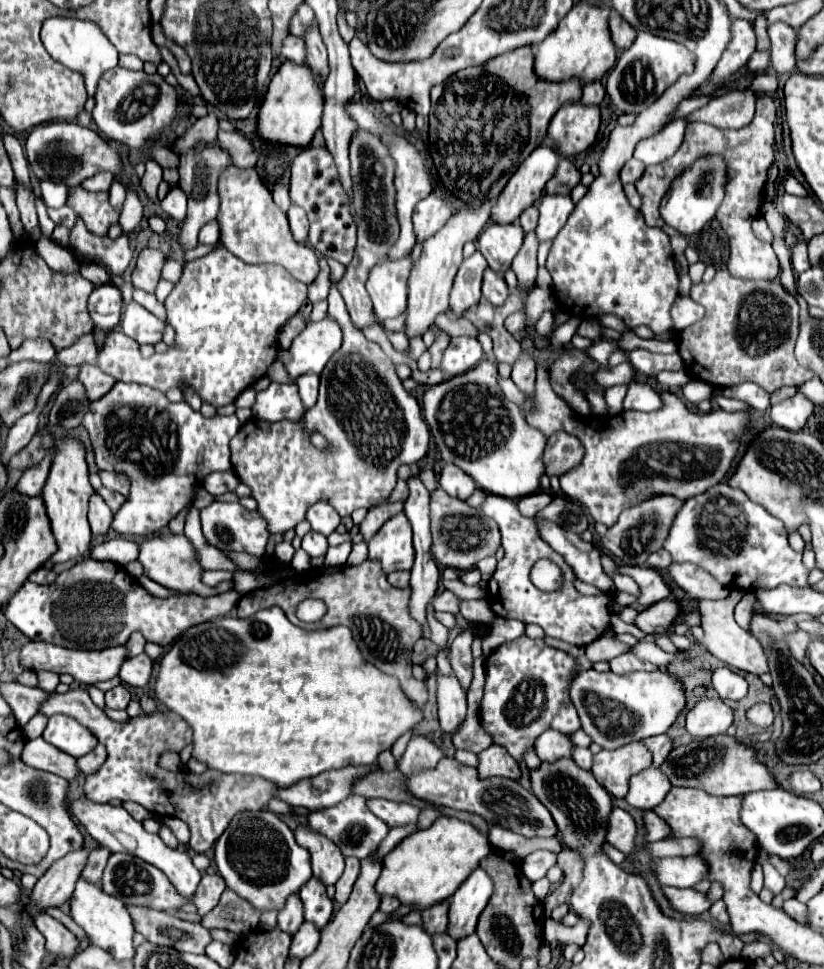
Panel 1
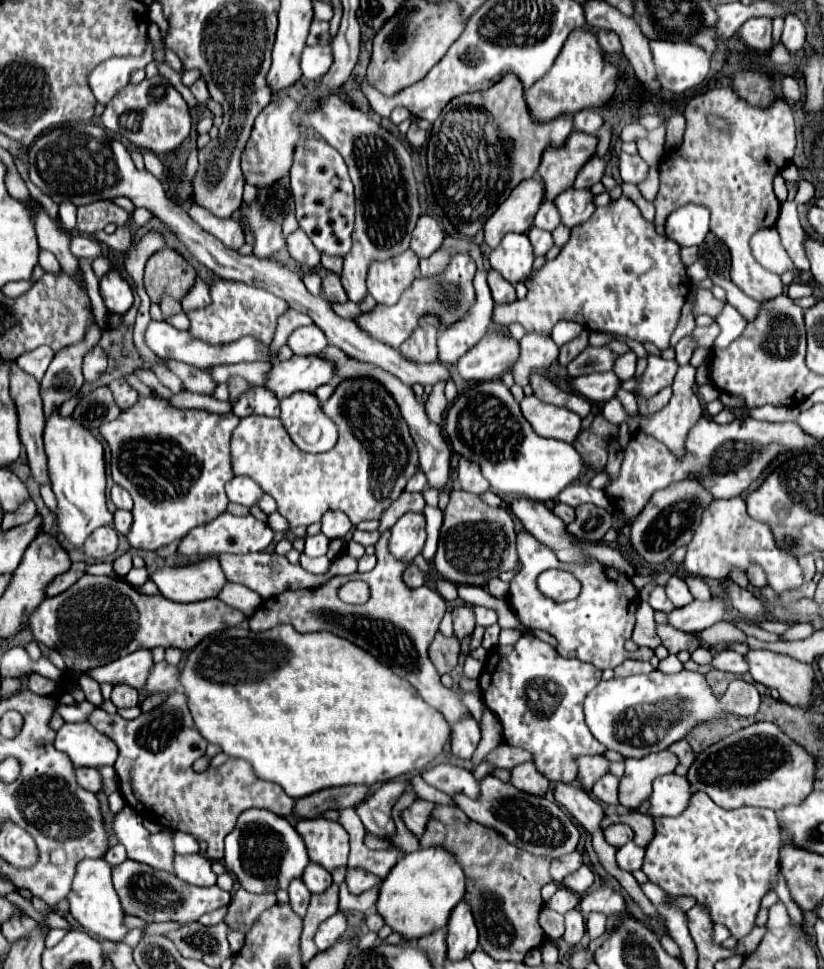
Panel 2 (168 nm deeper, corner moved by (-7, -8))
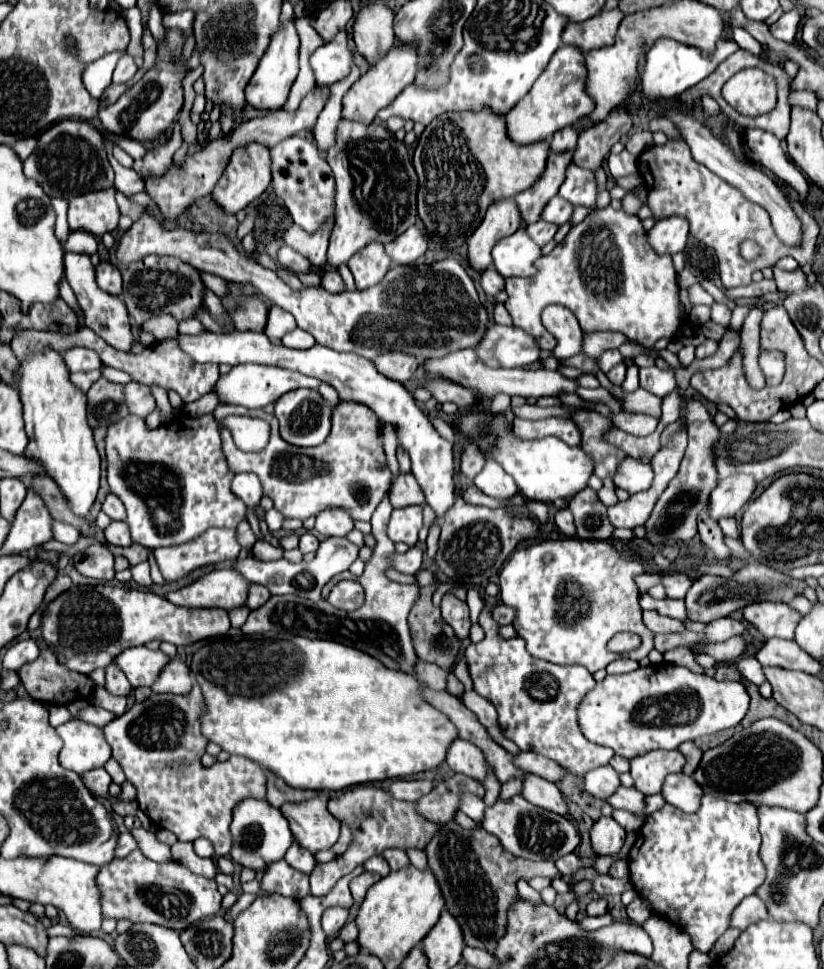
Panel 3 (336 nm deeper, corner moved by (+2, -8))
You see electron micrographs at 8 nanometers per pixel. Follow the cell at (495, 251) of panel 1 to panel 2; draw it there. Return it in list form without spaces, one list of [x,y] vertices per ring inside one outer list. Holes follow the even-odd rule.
[[[506,234],[502,242],[488,256],[490,266],[500,272],[508,282],[524,280],[532,268],[534,254],[526,234]]]

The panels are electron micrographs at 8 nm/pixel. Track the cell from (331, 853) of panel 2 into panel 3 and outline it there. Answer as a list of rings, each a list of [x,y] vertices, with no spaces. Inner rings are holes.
[[[319,794],[319,798],[311,798],[311,802],[287,802],[287,806],[279,808],[295,840],[313,854],[317,850],[329,850],[339,838],[341,824],[327,810],[327,800],[329,798]]]

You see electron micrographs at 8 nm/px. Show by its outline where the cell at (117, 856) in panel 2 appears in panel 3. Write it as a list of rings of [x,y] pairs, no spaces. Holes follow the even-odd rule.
[[[123,832],[119,836],[119,844],[117,844],[117,858],[125,858],[127,854],[131,854],[133,850],[137,850],[137,842],[129,832]]]

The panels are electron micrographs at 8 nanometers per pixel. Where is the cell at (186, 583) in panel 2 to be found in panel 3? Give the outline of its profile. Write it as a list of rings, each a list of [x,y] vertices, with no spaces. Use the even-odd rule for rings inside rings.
[[[215,570],[187,588],[167,594],[177,606],[187,608],[221,608],[233,610],[235,606],[245,606],[249,592],[249,582],[235,570]]]

